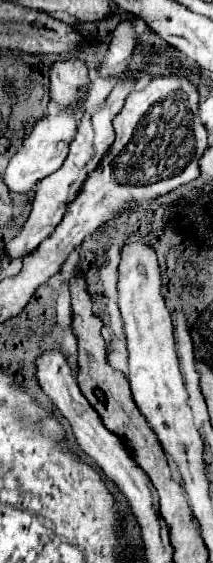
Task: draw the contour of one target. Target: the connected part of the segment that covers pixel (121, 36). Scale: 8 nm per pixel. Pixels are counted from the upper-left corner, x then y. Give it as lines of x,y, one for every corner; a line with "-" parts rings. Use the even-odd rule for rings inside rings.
121,22
111,38
107,58
103,62
103,78
119,74
125,62
131,58
135,50
135,24
133,22

